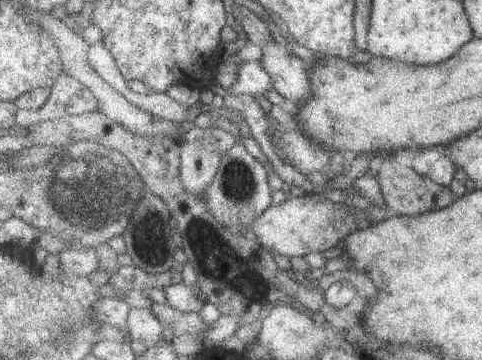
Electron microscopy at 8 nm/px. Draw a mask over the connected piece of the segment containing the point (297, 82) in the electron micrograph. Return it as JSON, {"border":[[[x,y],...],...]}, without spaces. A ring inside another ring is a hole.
{"border":[[[275,40],[261,50],[263,55],[259,61],[274,81],[274,89],[287,100],[289,106],[299,107],[311,95],[310,77],[305,63]]]}

